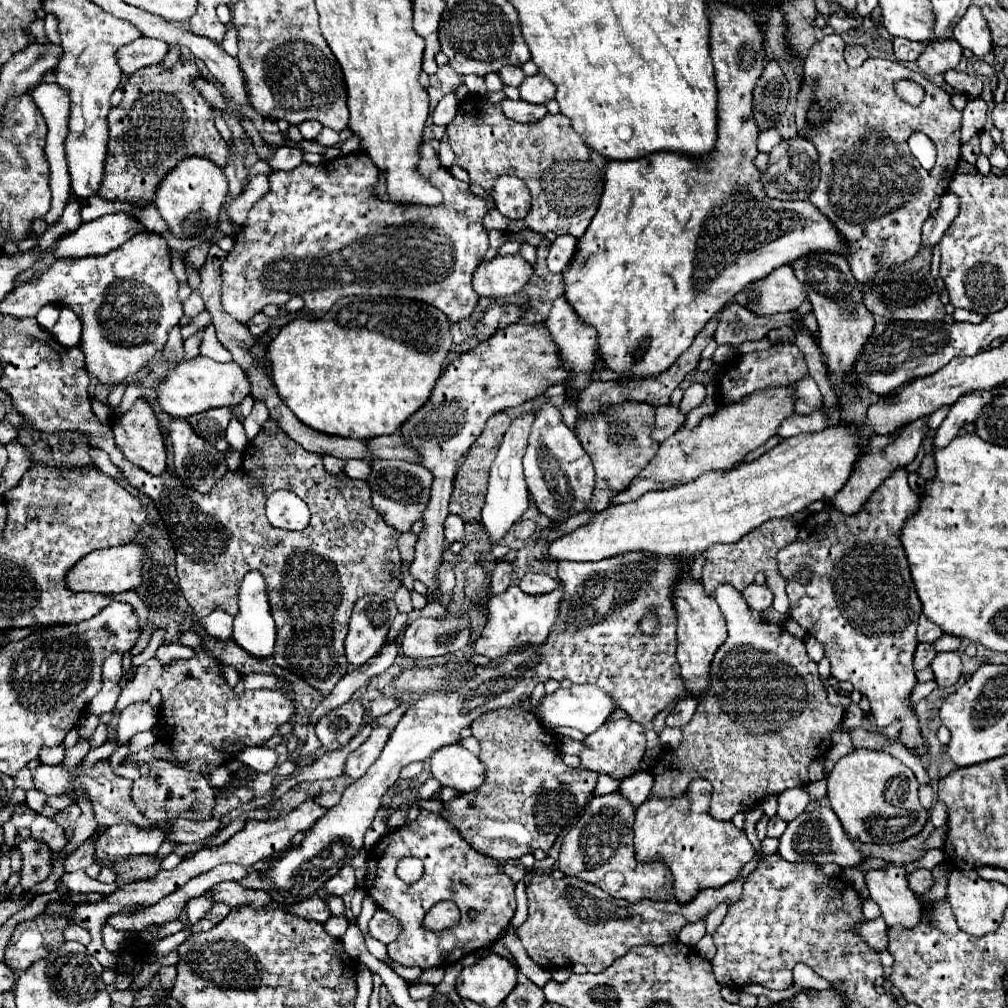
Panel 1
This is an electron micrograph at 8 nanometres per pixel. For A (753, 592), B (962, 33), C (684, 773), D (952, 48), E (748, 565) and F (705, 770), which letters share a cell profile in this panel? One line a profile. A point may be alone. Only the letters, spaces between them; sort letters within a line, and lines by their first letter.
A
B
C F
D
E

